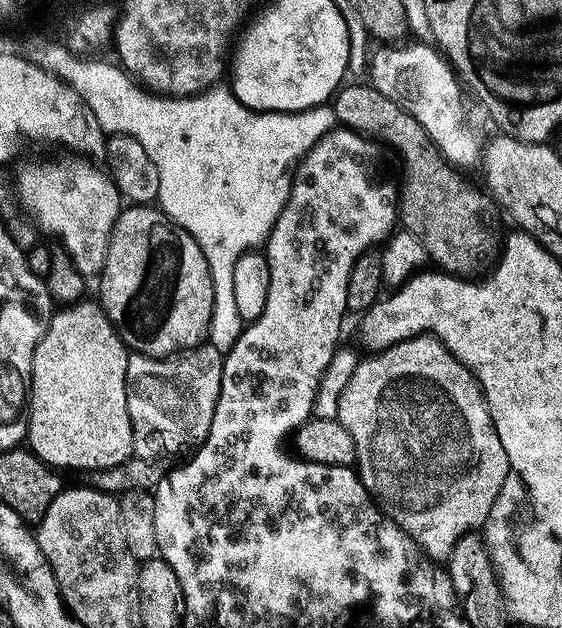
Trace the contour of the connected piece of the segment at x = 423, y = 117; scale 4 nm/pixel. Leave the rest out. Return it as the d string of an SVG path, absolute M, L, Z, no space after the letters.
M432 45L429 46L401 46L396 48L381 48L381 51L374 53L371 58L371 79L372 85L380 94L386 94L390 100L398 104L407 104L407 109L413 118L429 133L429 138L441 151L441 157L450 166L458 171L465 172L473 165L480 163L483 158L482 143L477 143L477 138L465 127L465 102L461 99L463 86L459 81L454 69L448 61Z

